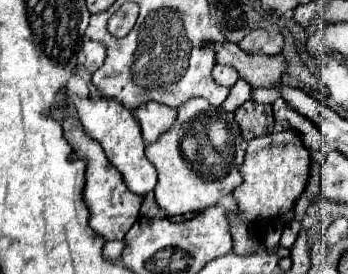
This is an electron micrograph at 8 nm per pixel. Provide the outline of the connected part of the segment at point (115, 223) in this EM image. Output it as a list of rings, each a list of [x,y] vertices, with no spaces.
[[[53,106],[53,118],[61,122],[61,126],[65,128],[65,138],[73,148],[73,158],[81,158],[87,162],[87,170],[85,170],[85,188],[83,188],[83,202],[89,208],[89,226],[105,240],[121,240],[125,238],[127,230],[137,222],[139,218],[139,206],[143,202],[141,196],[133,194],[127,190],[121,174],[117,168],[113,168],[107,162],[107,156],[101,148],[101,144],[97,144],[97,140],[89,138],[77,118],[75,106]]]

